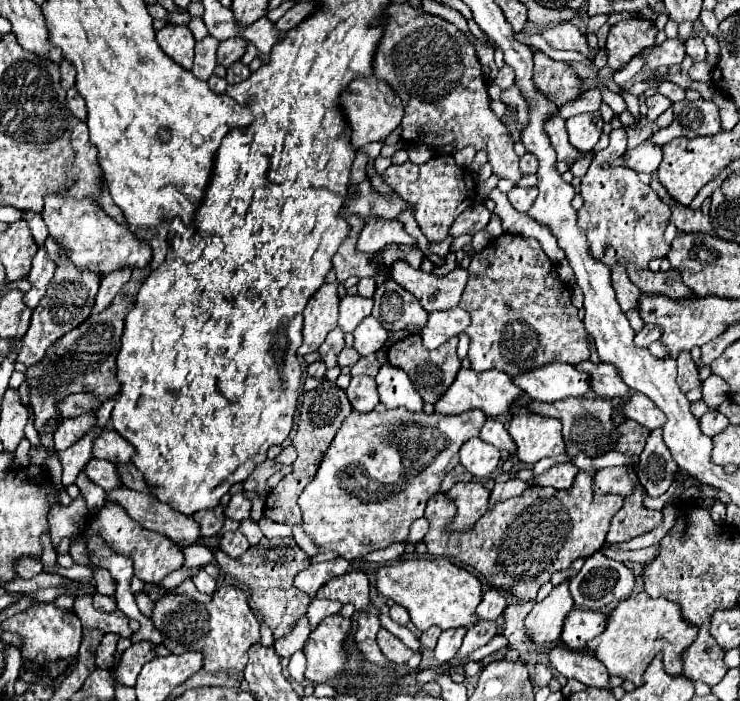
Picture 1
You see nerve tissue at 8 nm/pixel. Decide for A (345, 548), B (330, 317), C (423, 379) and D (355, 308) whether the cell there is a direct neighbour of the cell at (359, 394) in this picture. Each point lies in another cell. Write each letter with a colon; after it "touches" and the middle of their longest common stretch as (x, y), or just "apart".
A: touches (366, 412)
B: apart
C: apart
D: apart

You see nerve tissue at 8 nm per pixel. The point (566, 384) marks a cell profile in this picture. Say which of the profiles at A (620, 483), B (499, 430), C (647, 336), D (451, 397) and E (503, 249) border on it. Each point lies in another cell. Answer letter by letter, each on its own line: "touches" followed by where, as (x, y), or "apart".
A: apart
B: apart
C: apart
D: touches (516, 384)
E: touches (544, 366)

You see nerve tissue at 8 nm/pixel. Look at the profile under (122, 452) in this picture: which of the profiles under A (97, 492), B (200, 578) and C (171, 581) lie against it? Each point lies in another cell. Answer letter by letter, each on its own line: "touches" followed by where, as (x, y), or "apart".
A: apart
B: apart
C: apart

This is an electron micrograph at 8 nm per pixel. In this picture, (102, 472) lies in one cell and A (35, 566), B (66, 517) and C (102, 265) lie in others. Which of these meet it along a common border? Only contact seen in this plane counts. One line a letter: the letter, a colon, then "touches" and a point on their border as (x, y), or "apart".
A: apart
B: apart
C: apart

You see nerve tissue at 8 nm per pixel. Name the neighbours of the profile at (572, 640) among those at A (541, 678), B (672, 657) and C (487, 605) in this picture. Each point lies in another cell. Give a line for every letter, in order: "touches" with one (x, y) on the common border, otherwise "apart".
A: apart
B: touches (598, 633)
C: apart

